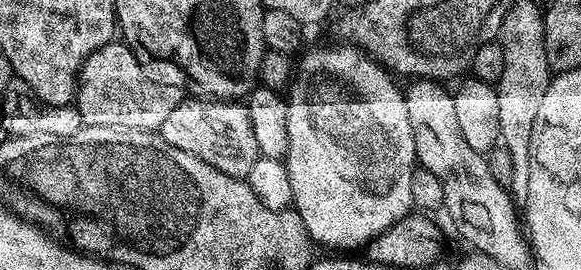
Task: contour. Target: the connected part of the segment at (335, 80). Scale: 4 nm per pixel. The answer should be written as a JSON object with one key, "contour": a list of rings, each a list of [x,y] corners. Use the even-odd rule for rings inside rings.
{"contour":[[[338,44],[339,46],[325,46],[321,50],[315,50],[312,54],[302,55],[303,63],[298,63],[297,77],[294,79],[294,89],[290,91],[287,111],[289,112],[289,148],[285,165],[289,176],[289,184],[292,185],[293,208],[301,216],[305,228],[309,232],[312,243],[323,246],[332,246],[335,252],[355,252],[355,249],[366,247],[381,232],[385,232],[397,220],[401,220],[407,214],[412,213],[411,172],[417,165],[415,156],[415,145],[413,144],[413,128],[409,128],[409,112],[407,111],[407,100],[402,89],[395,87],[396,79],[384,67],[380,66],[374,58],[355,49],[350,44]]]}

